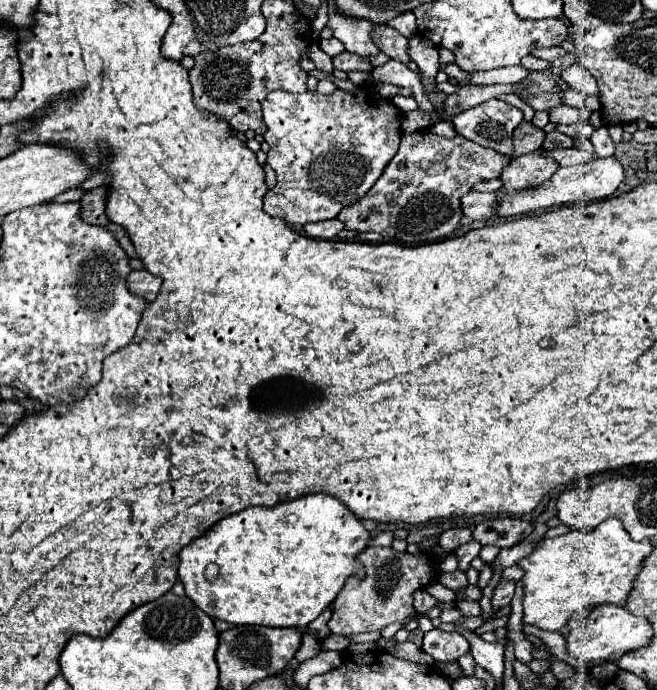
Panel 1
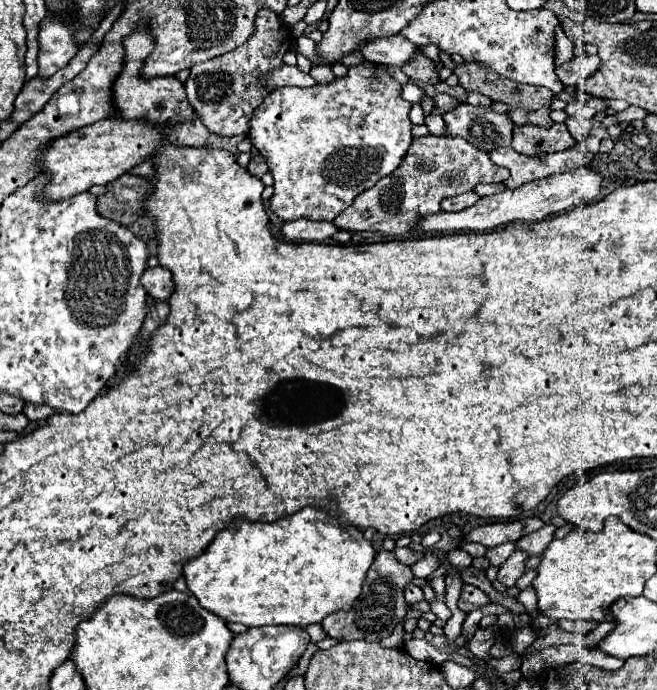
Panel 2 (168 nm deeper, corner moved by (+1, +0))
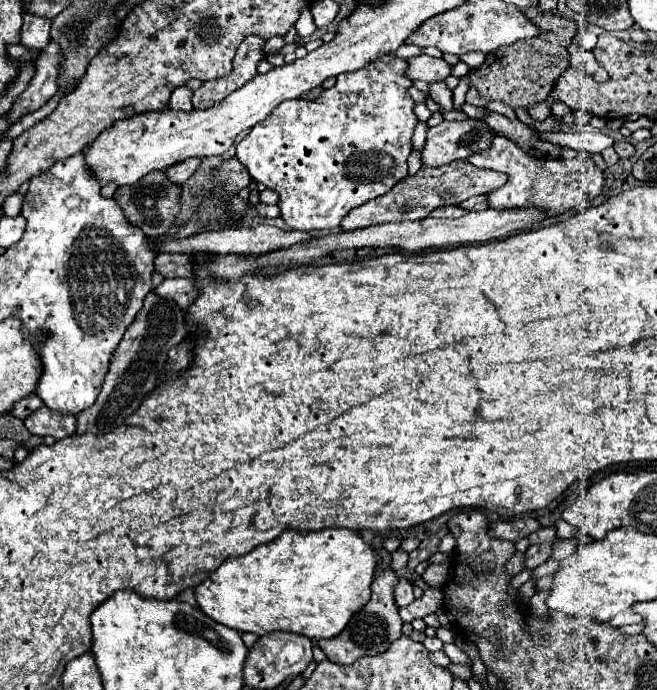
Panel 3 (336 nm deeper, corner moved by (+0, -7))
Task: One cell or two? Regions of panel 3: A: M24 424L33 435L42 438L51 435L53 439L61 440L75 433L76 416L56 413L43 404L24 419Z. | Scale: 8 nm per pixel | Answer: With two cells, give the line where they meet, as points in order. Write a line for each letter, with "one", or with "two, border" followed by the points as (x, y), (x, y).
A: one

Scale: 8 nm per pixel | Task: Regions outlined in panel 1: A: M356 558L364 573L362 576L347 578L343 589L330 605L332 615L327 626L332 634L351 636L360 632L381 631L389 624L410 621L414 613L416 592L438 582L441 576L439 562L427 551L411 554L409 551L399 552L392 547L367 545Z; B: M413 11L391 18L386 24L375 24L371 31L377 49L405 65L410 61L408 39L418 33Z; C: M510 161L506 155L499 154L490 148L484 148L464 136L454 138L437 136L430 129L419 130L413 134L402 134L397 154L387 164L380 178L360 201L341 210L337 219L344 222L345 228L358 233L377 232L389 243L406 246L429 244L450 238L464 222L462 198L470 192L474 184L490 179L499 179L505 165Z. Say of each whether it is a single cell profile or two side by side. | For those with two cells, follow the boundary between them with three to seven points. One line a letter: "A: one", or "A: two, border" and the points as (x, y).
A: one
B: two, border (386, 24), (394, 27), (408, 38)
C: one

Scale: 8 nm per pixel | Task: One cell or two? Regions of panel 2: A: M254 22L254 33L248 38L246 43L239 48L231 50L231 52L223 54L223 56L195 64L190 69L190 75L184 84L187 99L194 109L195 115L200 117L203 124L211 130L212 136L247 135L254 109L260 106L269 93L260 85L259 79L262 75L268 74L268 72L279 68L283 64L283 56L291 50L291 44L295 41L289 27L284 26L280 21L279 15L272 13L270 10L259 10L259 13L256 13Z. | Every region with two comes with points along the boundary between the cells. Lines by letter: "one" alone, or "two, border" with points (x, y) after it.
A: one

